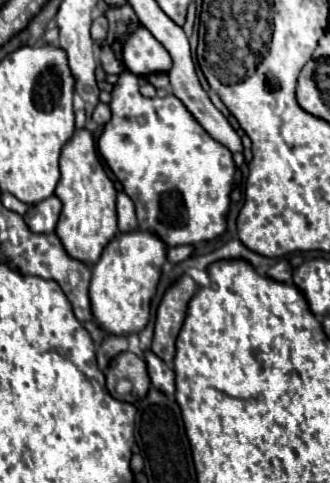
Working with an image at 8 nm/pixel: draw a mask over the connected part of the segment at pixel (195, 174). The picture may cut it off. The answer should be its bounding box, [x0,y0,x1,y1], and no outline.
[98,71,236,247]

